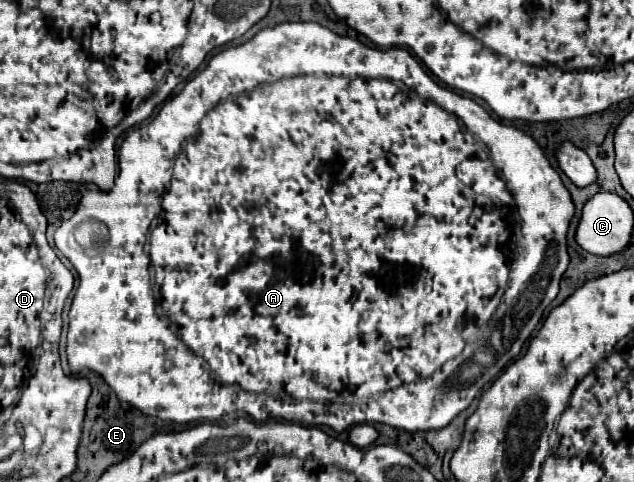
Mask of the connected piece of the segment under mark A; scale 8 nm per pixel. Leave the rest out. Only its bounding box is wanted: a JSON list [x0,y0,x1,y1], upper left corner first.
[55,22,575,432]

